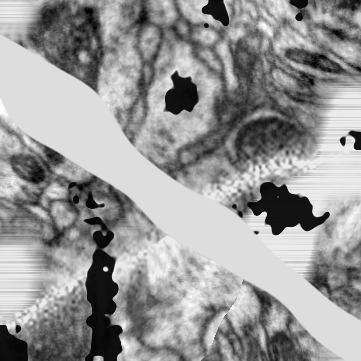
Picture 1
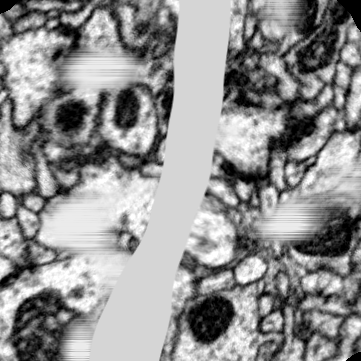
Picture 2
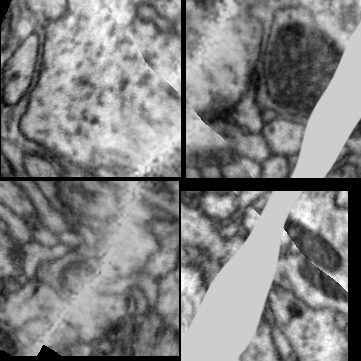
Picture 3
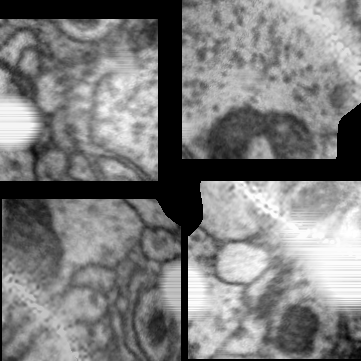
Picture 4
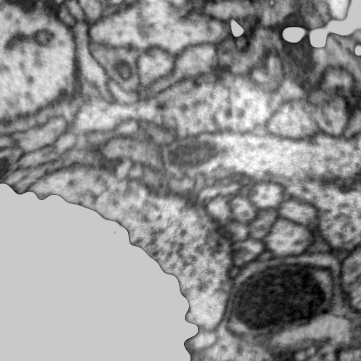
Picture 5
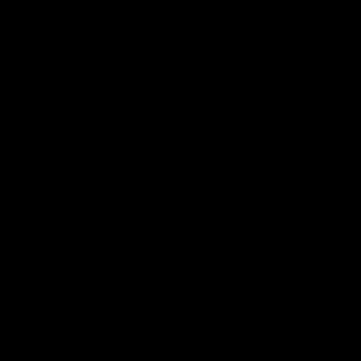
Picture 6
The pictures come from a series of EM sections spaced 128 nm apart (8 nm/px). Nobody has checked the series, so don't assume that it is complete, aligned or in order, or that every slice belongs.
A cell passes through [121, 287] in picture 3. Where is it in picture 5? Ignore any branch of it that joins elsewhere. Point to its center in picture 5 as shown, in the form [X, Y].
[198, 61]

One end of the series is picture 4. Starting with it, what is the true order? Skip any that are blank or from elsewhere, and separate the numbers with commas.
4, 5, 3, 1, 2

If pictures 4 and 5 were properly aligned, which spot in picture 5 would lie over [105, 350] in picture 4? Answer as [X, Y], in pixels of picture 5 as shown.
[238, 261]

